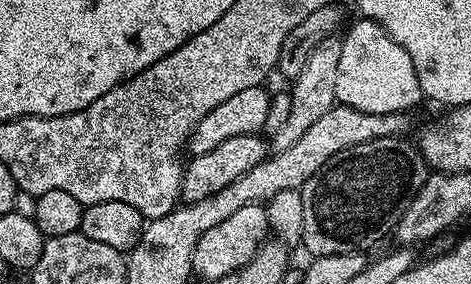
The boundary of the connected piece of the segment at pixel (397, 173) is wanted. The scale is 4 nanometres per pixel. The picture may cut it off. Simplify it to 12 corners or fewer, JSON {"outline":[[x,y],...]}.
{"outline":[[407,138],[304,183],[302,247],[355,255],[395,232],[430,174]]}

